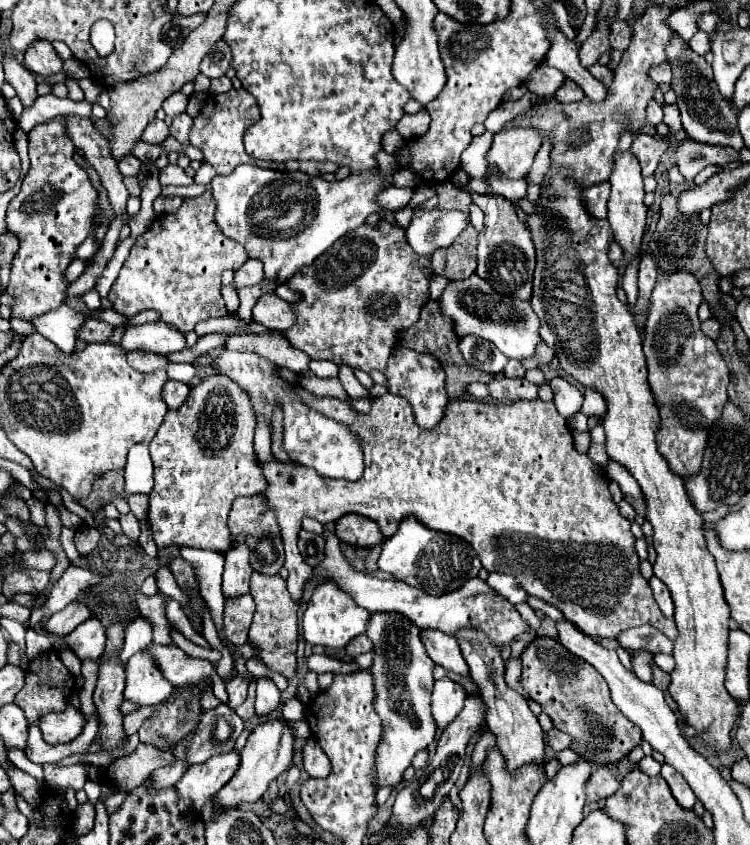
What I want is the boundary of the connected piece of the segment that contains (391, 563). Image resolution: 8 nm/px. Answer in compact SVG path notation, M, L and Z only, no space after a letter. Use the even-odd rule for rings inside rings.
M412 516L398 524L398 532L382 542L378 570L396 576L408 586L416 586L428 594L444 594L460 588L466 578L474 578L482 568L476 552L462 540L444 532L424 528Z

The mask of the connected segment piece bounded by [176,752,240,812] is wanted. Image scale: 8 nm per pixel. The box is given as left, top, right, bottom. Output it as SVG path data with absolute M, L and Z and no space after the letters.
M236 752L214 756L204 764L194 764L176 782L176 792L188 802L188 808L202 812L202 806L234 776L238 764L240 756Z

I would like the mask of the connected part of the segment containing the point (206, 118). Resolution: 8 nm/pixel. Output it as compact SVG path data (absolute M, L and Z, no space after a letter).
M244 88L228 90L224 94L212 94L203 105L200 114L194 118L189 133L189 142L204 152L204 160L218 174L232 174L238 164L254 164L254 160L244 152L244 130L260 120L260 108L256 98Z

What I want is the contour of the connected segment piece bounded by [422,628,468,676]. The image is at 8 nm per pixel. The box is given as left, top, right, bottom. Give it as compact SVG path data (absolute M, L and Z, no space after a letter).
M424 630L422 642L426 646L428 656L442 668L456 672L460 676L468 676L468 664L460 654L460 646L454 636L444 636L440 630Z

